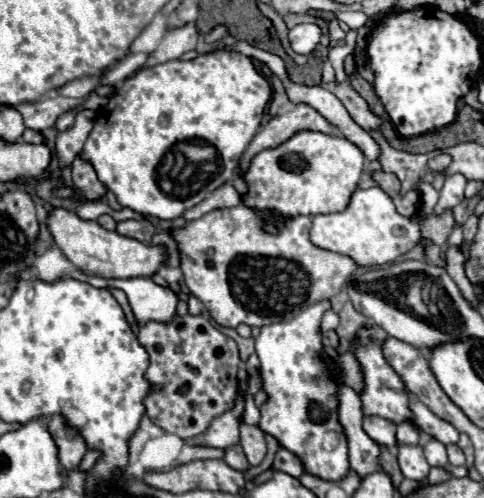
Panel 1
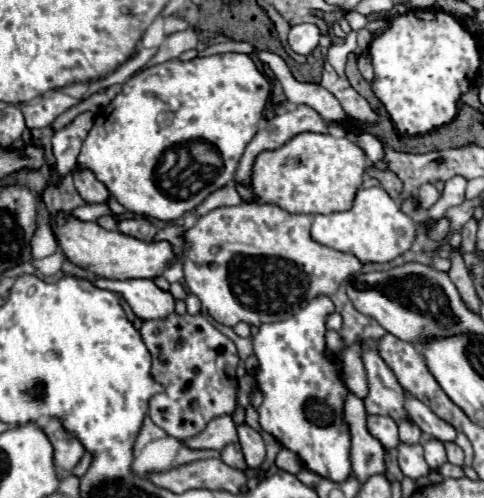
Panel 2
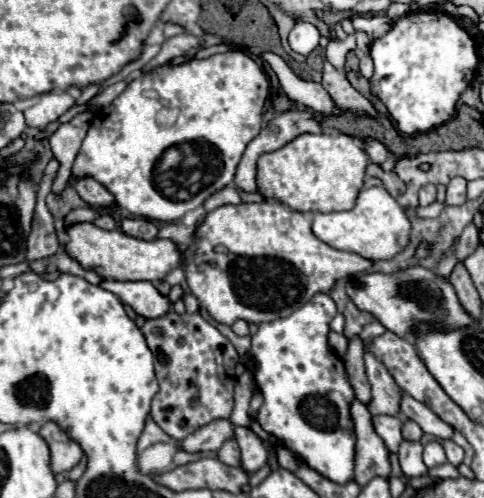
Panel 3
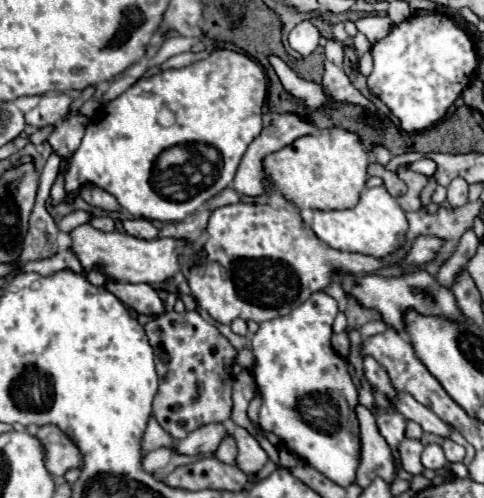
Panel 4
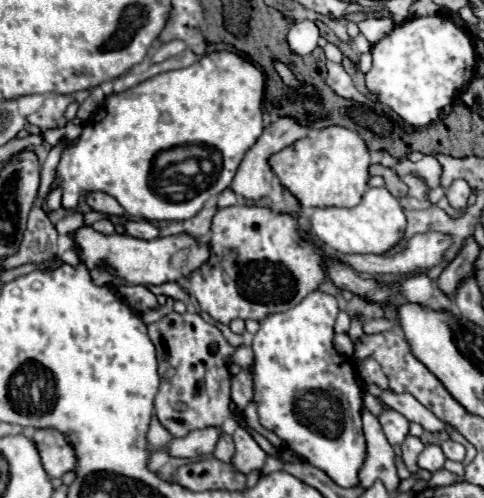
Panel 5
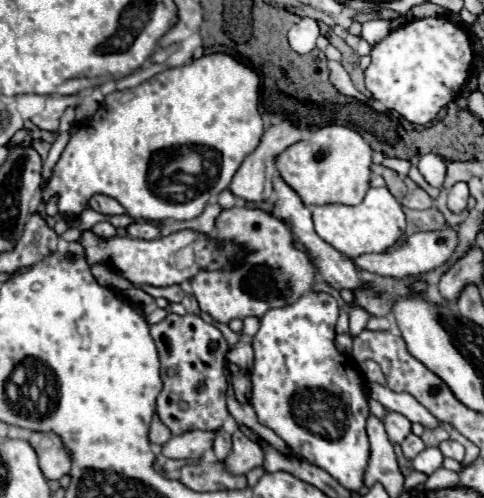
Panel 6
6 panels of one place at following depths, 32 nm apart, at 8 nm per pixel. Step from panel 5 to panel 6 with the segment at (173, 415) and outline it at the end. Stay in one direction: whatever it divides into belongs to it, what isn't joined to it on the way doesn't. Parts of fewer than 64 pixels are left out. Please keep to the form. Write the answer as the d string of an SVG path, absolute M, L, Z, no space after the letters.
M168 314L162 322L154 324L150 332L160 354L160 372L164 378L164 390L160 392L156 404L160 420L172 434L223 429L232 435L238 429L238 424L226 408L224 354L228 350L228 342L224 340L222 332L196 314Z

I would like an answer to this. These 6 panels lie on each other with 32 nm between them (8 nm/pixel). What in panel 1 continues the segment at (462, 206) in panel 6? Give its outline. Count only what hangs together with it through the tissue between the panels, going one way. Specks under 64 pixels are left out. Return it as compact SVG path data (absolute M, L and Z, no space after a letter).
M460 174L446 178L444 188L440 190L440 200L434 206L434 214L440 216L444 210L458 206L464 200L464 186L466 186L466 178Z

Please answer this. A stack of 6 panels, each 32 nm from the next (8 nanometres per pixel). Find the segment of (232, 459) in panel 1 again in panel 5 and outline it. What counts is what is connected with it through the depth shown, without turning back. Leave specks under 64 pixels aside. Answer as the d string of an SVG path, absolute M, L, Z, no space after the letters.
M222 432L220 438L218 438L218 442L216 442L214 456L216 456L218 460L222 460L222 462L230 462L232 454L234 454L234 442L232 442L232 436L226 434L226 432Z

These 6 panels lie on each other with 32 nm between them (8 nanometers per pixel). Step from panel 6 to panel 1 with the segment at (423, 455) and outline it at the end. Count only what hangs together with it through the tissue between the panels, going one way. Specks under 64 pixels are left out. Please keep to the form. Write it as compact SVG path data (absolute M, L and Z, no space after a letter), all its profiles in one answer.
M430 440L424 446L424 456L428 460L430 466L446 466L448 464L448 456L446 456L446 446L440 444L438 440Z

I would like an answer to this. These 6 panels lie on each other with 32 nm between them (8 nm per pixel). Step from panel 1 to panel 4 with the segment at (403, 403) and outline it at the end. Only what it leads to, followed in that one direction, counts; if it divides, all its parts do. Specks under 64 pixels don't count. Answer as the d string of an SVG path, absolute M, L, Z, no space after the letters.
M366 356L366 358L364 358L364 376L366 376L366 380L368 380L368 382L374 386L374 390L376 390L374 398L376 398L378 408L380 408L380 410L394 410L386 396L394 396L396 390L392 388L386 370L384 370L372 356Z

